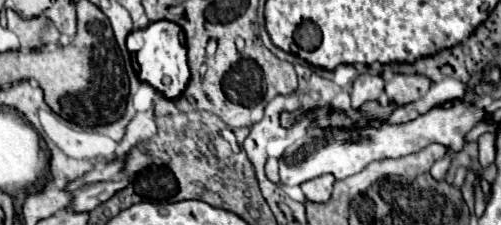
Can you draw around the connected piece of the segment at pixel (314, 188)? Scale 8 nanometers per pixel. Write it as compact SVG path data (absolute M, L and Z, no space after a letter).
M325 174L323 178L313 178L309 182L301 184L303 194L307 196L309 202L317 202L317 204L327 204L331 198L331 188L333 188L335 178L331 178L331 174Z

